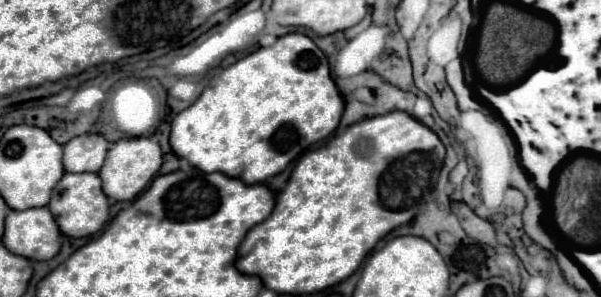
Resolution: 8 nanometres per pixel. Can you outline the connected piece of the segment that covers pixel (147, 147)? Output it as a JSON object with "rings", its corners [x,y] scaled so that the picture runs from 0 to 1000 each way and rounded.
{"rings":[[[243,458],[203,465],[203,471],[190,478],[186,498],[180,505],[180,525],[176,525],[173,559],[163,579],[163,593],[170,599],[170,640],[180,667],[223,673],[253,613],[253,599],[263,586],[266,559],[270,559],[270,505],[256,465],[243,465]]]}

